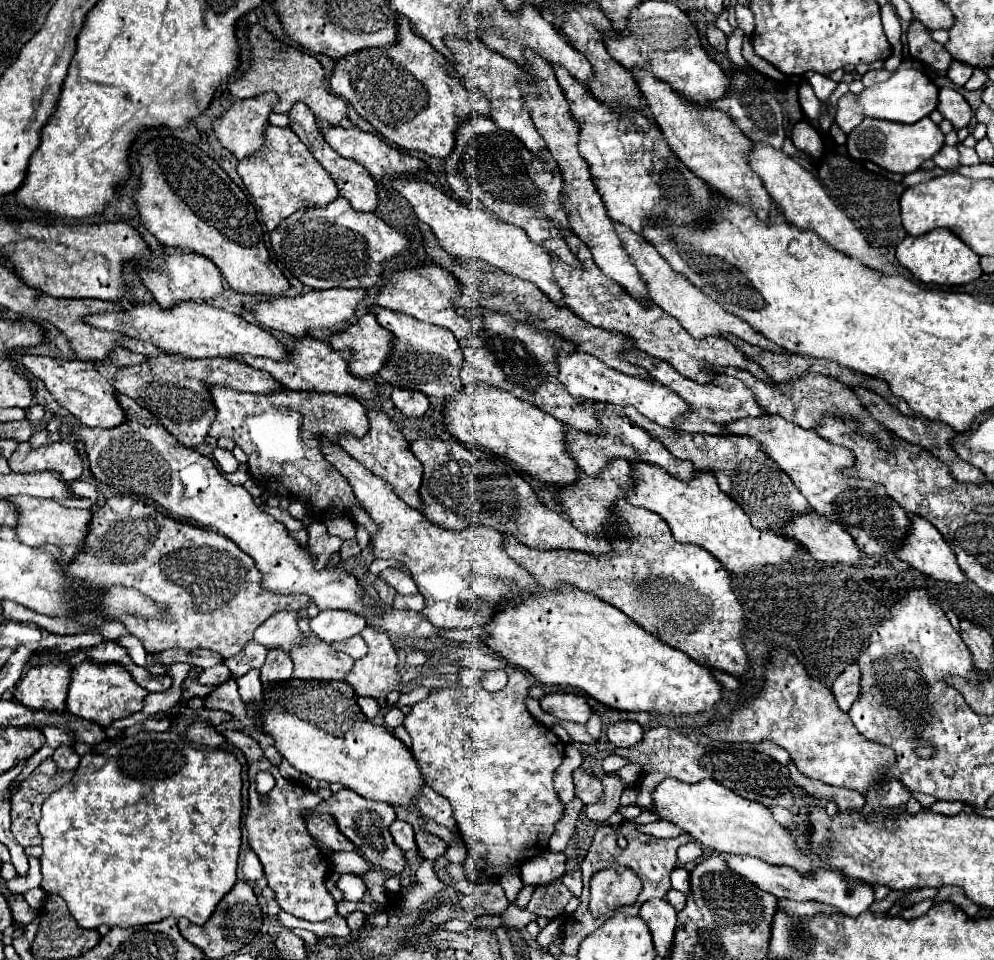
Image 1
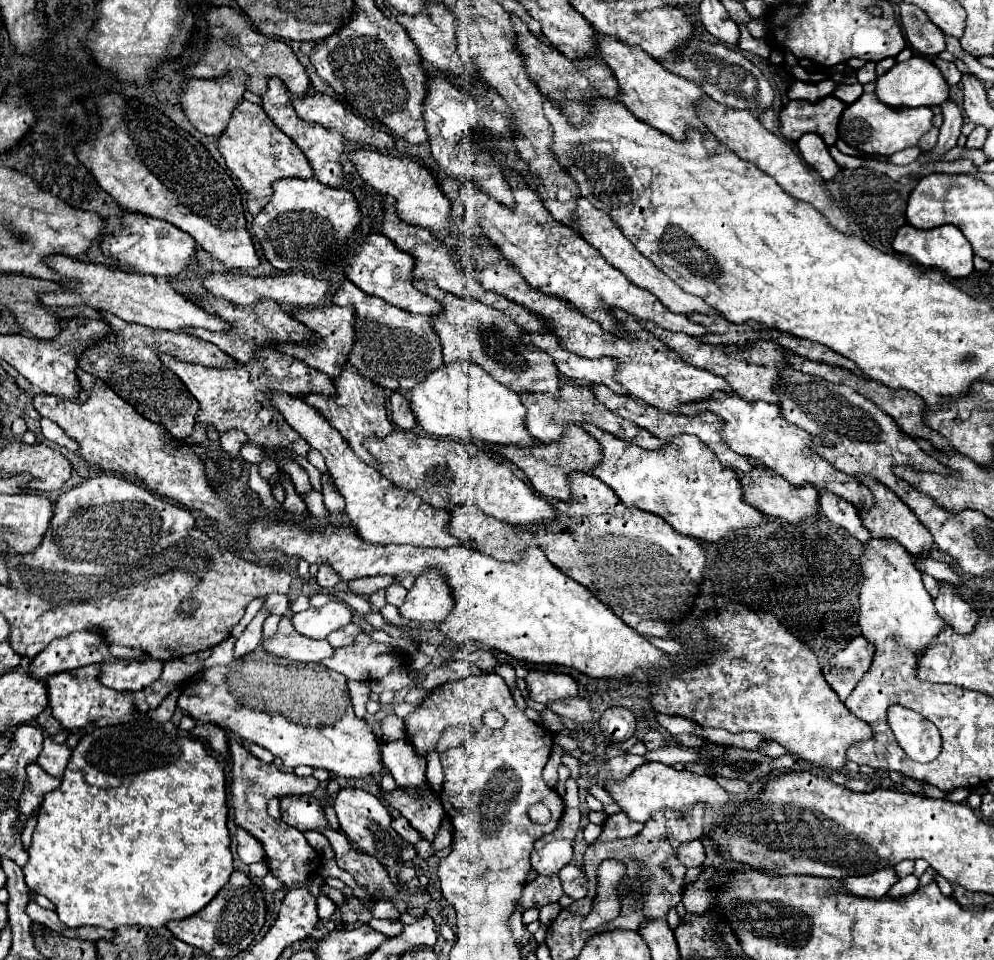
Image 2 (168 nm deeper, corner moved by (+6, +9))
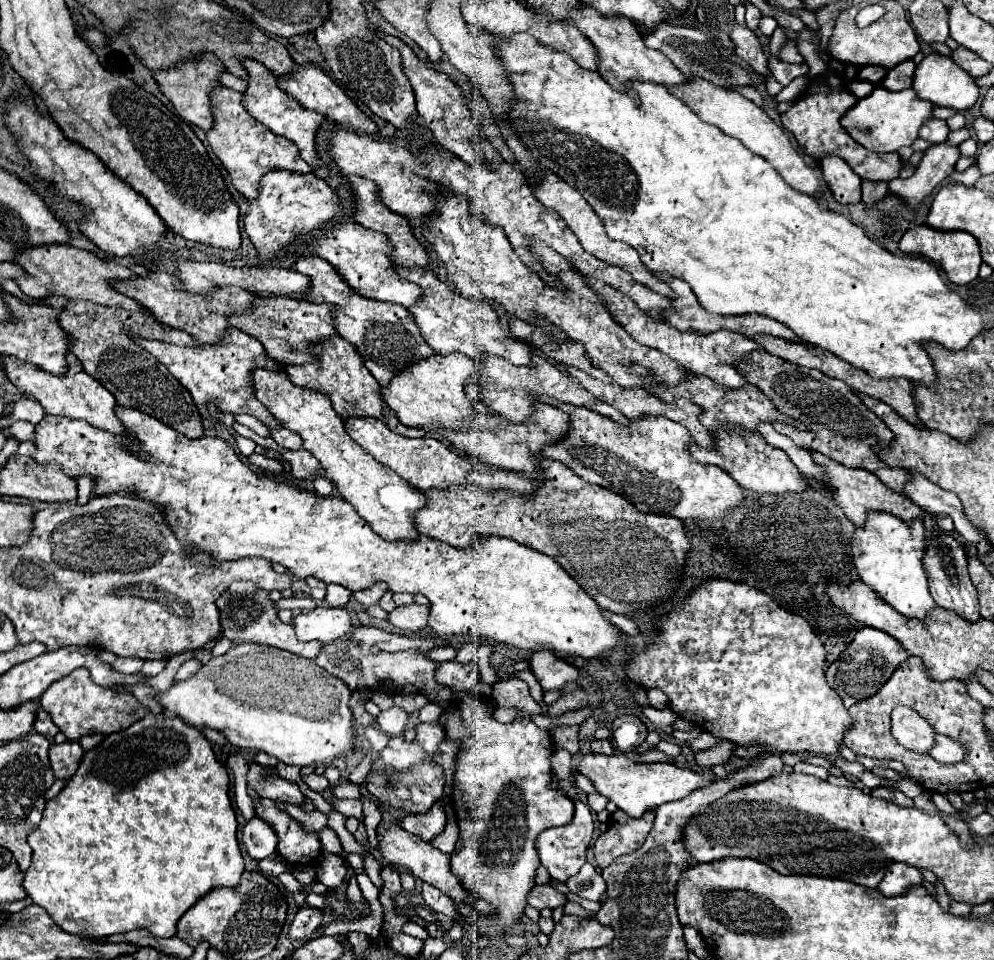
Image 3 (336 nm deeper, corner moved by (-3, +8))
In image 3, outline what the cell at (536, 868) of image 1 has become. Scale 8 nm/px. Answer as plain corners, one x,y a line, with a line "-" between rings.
576,800
576,812
570,824
560,826
560,828
548,828
546,832
542,832
536,840
536,850
540,854
540,862
546,866
546,870
552,874
566,874
566,876
552,876
552,880
556,882
566,882
570,876
574,876
586,862
586,850
588,844
592,840
592,832
594,832
594,822
592,822
592,814
590,808

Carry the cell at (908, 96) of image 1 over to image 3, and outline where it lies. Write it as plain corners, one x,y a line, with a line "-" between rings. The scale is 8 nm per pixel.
928,54
914,70
914,78
912,78
912,90
916,92
916,96
920,100
928,100
936,106
944,106
944,108
954,108
954,110
966,110
970,106
974,106
974,102
978,100
978,86
974,82
972,76
968,76
958,64
954,64
952,58
946,58
942,54

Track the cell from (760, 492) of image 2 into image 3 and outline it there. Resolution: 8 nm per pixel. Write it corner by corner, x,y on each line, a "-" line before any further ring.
718,432
718,442
712,452
692,446
690,454
700,464
714,464
722,470
726,470
742,488
752,492
766,492
766,494
782,494
782,492
804,492
808,488
808,480
798,468
794,468
792,460
784,450
778,450
770,446
760,434
748,434
748,432

